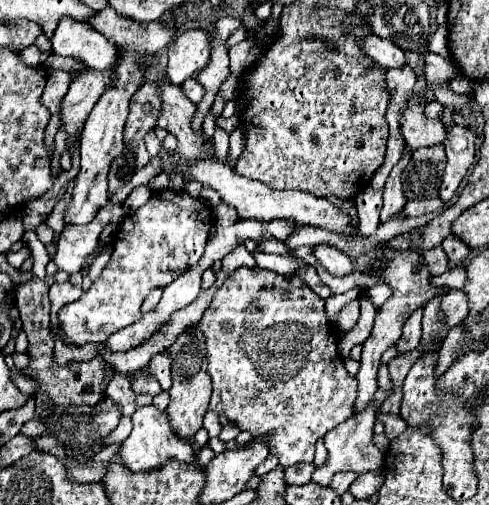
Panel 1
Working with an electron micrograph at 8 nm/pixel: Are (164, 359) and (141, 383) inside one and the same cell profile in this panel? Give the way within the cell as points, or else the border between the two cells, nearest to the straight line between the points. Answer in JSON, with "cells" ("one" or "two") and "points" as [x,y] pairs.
{"cells":"two","points":[[146,370],[151,375],[154,375],[156,377],[156,380],[158,380],[158,382],[160,383],[160,386],[162,387],[163,391]]}

